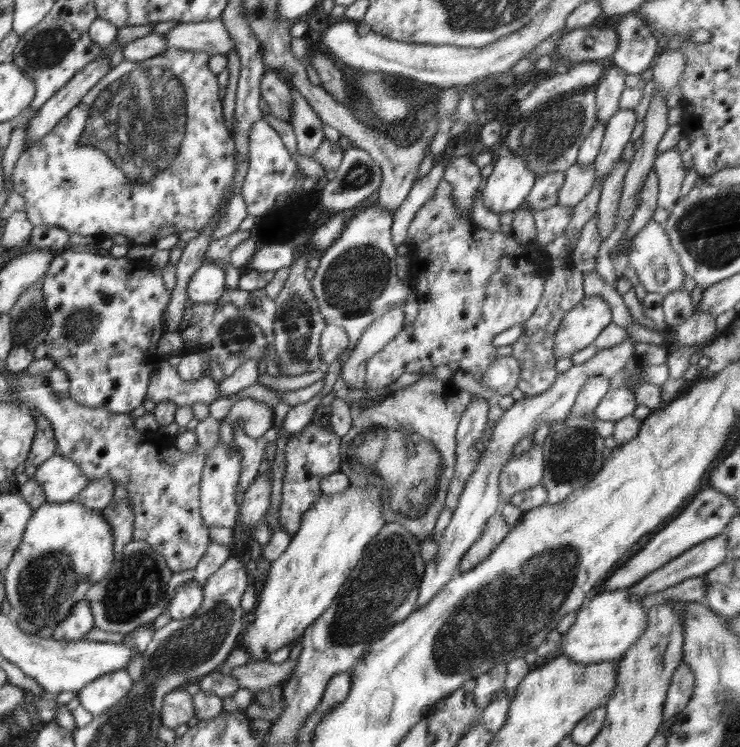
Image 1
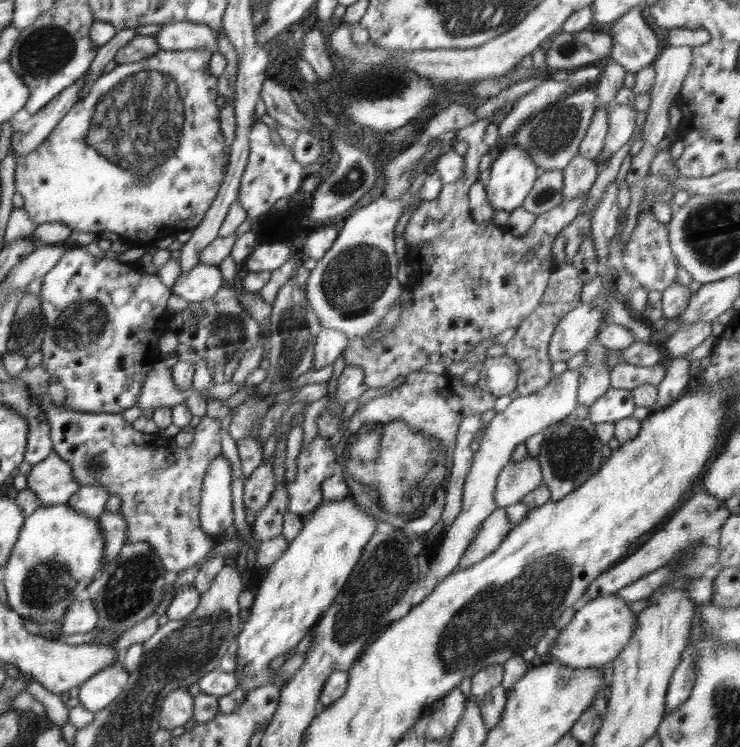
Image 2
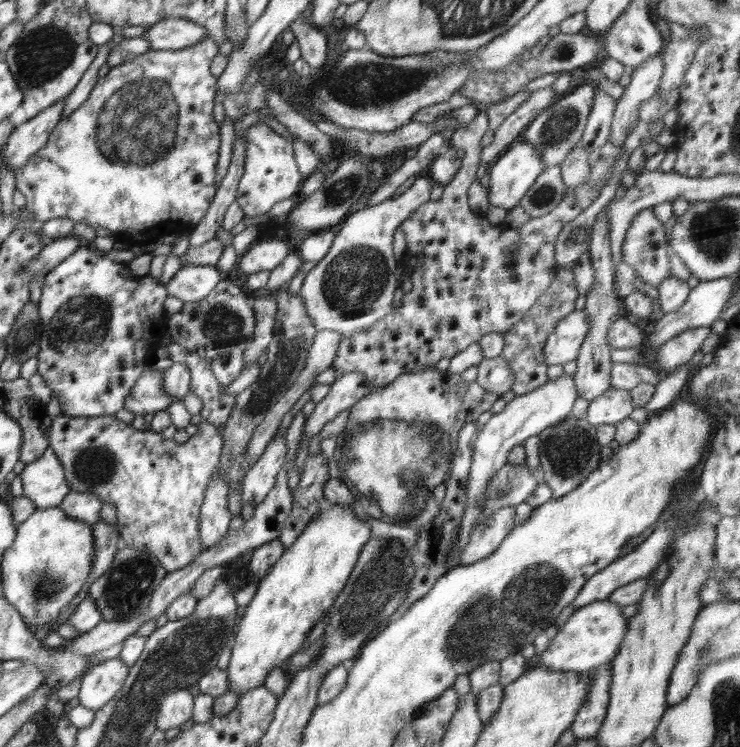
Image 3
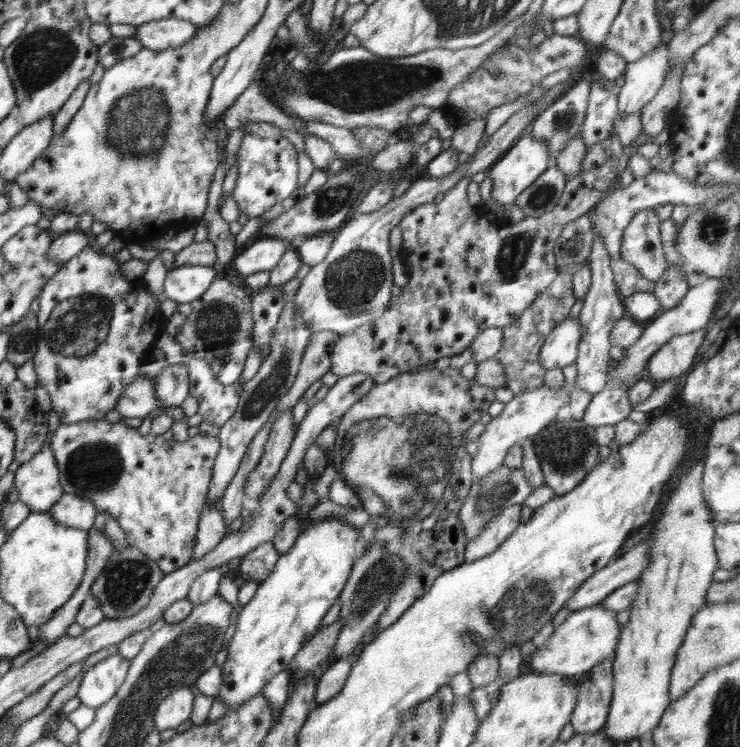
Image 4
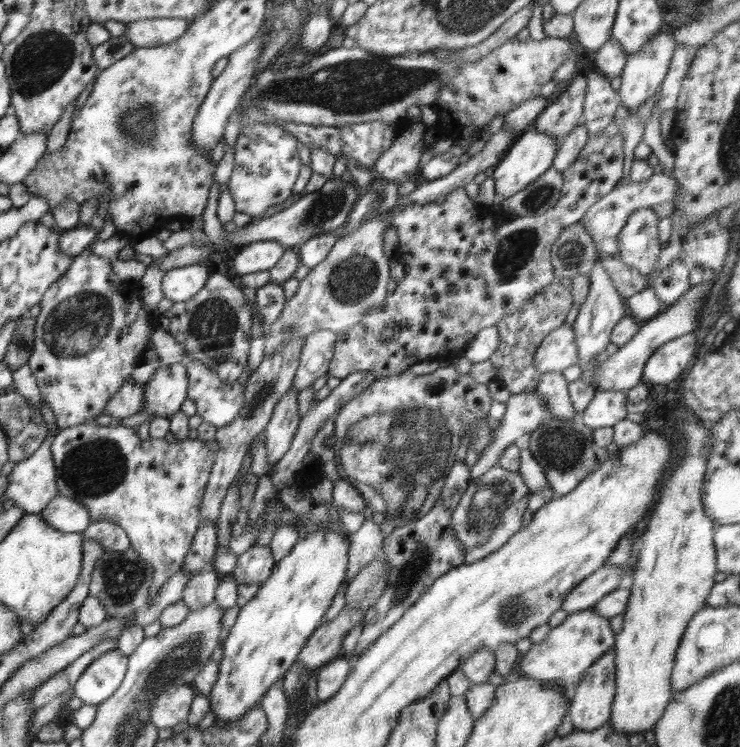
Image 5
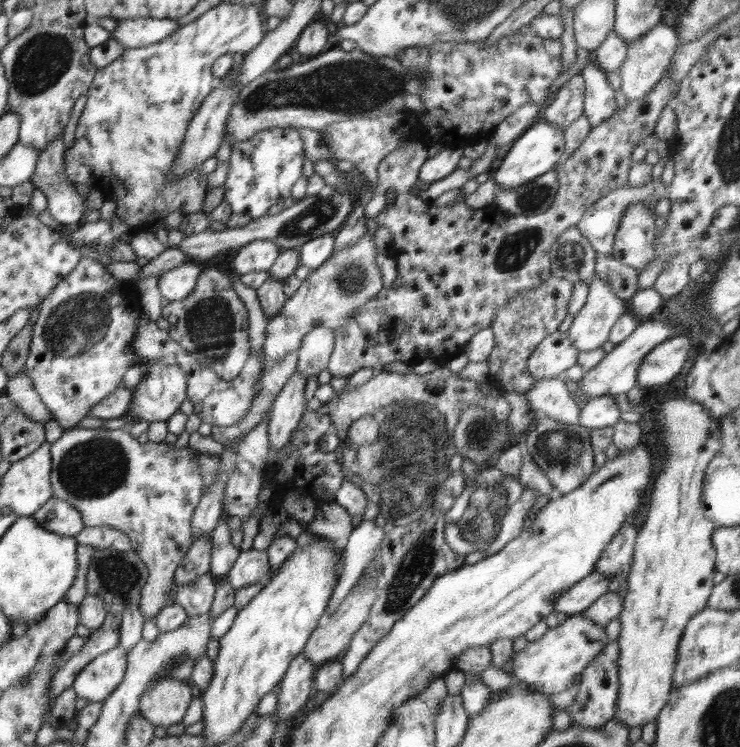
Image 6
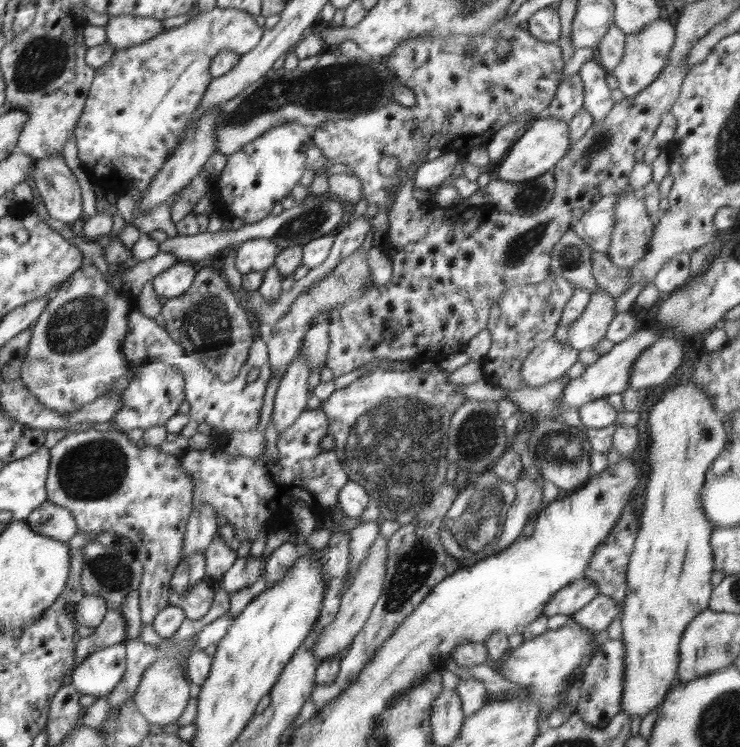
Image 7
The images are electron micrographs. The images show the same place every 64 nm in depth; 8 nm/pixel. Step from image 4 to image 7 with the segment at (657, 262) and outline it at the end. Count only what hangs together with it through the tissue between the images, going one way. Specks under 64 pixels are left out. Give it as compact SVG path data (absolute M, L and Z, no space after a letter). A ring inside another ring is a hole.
M630 186L622 191L628 193L617 200L614 228L606 253L618 268L627 268L633 267L649 251L655 225L646 211L644 198L633 193Z

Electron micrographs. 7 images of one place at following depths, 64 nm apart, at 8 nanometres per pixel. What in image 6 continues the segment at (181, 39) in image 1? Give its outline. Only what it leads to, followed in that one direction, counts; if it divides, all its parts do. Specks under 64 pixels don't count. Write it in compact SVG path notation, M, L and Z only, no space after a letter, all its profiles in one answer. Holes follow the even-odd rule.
M142 18L118 20L111 39L125 48L138 48L170 38L180 26L174 19Z

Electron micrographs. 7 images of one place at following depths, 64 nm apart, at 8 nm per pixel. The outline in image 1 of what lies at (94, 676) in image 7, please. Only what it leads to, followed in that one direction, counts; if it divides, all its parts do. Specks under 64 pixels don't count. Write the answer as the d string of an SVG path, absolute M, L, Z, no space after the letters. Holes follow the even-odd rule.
M126 669L99 676L77 691L80 705L91 712L94 717L98 716L102 712L108 711L128 694L133 680Z

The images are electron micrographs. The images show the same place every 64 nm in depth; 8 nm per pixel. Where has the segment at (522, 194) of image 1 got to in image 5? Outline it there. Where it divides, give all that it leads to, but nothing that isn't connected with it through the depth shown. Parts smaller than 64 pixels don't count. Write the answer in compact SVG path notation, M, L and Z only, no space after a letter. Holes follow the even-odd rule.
M534 126L526 128L514 143L506 150L499 163L489 172L495 180L495 194L504 198L510 198L519 190L526 188L536 178L542 176L546 170L552 167L561 142L550 133L543 133Z

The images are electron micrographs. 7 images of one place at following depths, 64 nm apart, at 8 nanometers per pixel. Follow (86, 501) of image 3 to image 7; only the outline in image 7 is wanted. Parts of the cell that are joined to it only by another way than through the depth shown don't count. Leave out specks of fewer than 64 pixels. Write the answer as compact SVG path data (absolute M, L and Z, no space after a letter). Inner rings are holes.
M48 500L41 507L36 508L25 521L35 532L62 542L69 542L77 533L72 514Z

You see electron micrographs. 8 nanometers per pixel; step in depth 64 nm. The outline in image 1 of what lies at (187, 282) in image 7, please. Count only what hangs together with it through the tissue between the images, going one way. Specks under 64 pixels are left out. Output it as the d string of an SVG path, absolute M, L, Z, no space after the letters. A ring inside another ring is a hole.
M202 263L187 284L187 297L194 303L216 303L227 290L224 269L215 263Z

